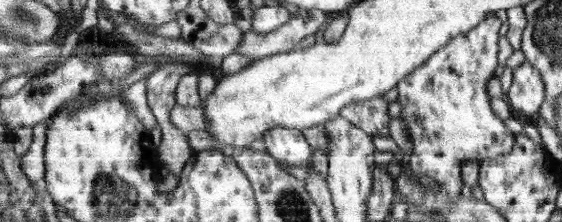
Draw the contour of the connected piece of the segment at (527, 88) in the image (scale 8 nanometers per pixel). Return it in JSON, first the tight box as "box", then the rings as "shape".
{"box":[506,60,545,117],"shape":[[[526,60],[512,70],[506,101],[514,113],[526,117],[534,115],[545,101],[545,83],[541,74]]]}

